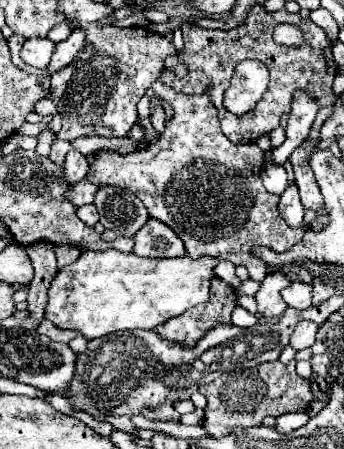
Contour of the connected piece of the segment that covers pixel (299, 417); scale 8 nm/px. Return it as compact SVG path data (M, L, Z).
M296 411L296 413L284 413L276 419L276 429L280 433L290 433L298 427L304 427L310 421L310 415L306 411Z

